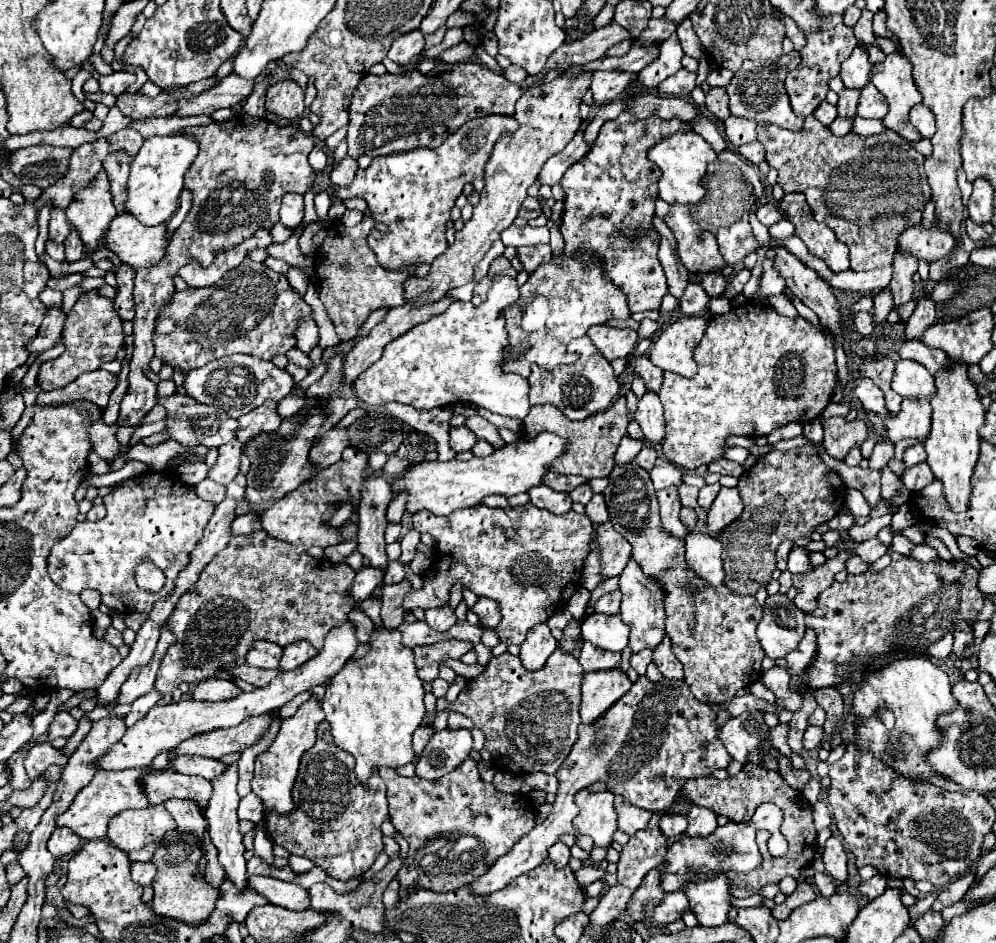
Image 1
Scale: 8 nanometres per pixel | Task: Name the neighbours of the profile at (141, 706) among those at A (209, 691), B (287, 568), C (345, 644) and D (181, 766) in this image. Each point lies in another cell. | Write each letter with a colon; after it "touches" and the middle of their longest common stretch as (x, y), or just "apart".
A: apart
B: touches (159, 694)
C: touches (143, 716)
D: apart

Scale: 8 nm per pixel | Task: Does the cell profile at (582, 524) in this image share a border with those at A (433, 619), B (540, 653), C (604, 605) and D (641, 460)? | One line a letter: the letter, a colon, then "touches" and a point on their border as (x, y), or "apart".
A: touches (435, 606)
B: touches (530, 629)
C: apart
D: apart

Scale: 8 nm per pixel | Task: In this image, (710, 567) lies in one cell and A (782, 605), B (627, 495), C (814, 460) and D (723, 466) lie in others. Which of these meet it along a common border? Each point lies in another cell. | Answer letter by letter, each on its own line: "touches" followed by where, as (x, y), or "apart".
A: apart
B: touches (696, 573)
C: touches (722, 560)
D: apart

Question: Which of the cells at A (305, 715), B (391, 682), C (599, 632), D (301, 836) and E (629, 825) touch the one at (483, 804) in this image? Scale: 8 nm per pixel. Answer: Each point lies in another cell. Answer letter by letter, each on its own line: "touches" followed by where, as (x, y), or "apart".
A: apart
B: touches (385, 765)
C: apart
D: touches (385, 792)
E: apart

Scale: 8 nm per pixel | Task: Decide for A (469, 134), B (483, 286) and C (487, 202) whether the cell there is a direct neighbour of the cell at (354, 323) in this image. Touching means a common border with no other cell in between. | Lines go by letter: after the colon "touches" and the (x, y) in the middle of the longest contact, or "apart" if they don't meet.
A: touches (390, 269)
B: apart
C: touches (413, 276)

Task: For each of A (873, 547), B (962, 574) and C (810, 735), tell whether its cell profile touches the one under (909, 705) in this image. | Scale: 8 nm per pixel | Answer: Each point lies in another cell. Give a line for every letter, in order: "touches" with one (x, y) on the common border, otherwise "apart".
A: apart
B: touches (895, 659)
C: apart

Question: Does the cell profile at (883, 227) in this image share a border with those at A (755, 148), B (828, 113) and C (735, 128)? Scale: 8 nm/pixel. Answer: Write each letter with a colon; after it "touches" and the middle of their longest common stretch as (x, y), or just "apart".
A: touches (763, 148)
B: touches (819, 120)
C: touches (756, 130)

